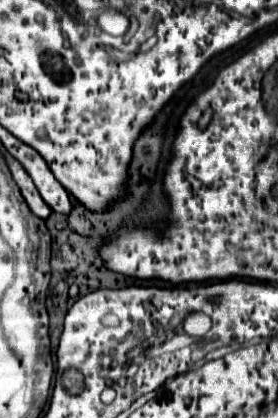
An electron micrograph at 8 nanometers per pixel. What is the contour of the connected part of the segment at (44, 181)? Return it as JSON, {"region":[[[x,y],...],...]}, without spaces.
{"region":[[[41,158],[41,166],[25,166],[25,170],[33,178],[41,198],[53,208],[53,212],[59,212],[59,214],[71,212],[73,204],[71,204],[69,192],[57,182],[57,178],[53,176],[53,172],[49,170],[49,166],[43,158]]]}

